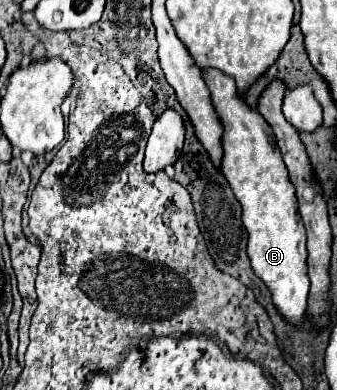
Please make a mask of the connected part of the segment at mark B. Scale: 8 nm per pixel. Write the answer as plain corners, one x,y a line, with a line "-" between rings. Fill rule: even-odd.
201,69
201,75
211,91
211,103
219,121
225,127
221,137
221,171
243,205
243,225
249,233
247,255
251,259
251,267
271,289
273,303
279,313
297,325
303,321
309,295
305,227
297,211
295,189
287,177
287,167
277,149
275,135
261,113
245,103
233,77
217,69

